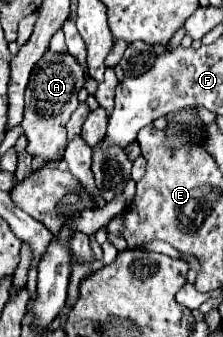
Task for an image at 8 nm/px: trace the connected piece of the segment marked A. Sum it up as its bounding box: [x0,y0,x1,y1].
[21,51,85,161]

